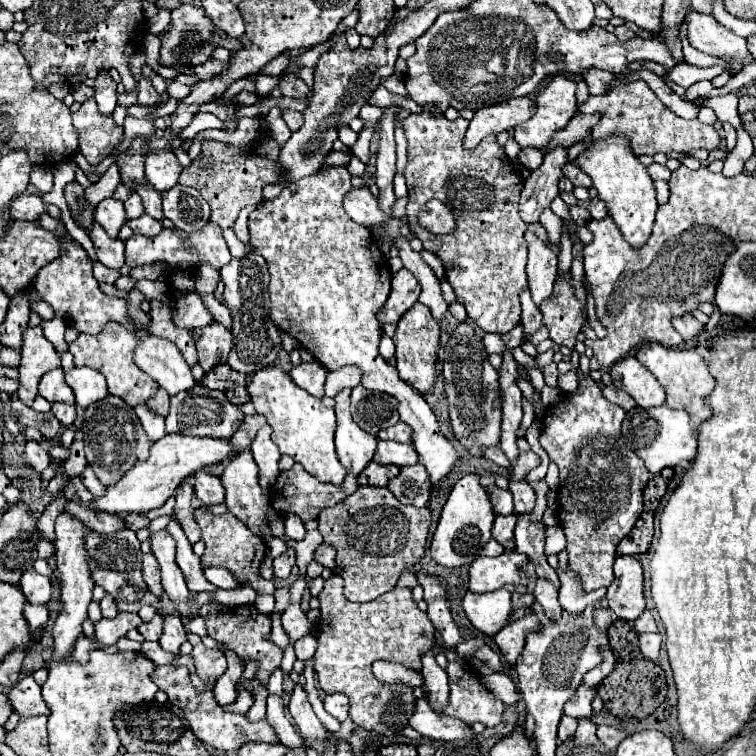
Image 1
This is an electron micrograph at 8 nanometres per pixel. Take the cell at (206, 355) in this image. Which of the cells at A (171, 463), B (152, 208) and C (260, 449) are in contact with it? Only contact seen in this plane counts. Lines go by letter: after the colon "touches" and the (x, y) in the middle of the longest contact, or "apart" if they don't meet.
A: apart
B: apart
C: apart

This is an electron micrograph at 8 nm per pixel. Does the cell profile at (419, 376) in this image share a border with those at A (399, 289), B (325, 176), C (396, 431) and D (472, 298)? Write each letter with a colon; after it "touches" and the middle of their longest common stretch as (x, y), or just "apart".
A: touches (405, 312)
B: touches (407, 383)
C: apart
D: apart

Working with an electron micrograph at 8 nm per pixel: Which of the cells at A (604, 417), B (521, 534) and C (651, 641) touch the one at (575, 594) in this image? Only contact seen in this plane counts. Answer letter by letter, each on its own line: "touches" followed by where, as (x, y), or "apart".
A: touches (581, 581)
B: touches (557, 577)
C: apart

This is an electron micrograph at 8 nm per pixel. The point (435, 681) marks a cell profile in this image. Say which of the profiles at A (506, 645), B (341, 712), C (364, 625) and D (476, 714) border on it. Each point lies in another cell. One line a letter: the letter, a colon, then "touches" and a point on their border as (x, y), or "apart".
A: apart
B: apart
C: touches (421, 658)
D: touches (448, 689)

